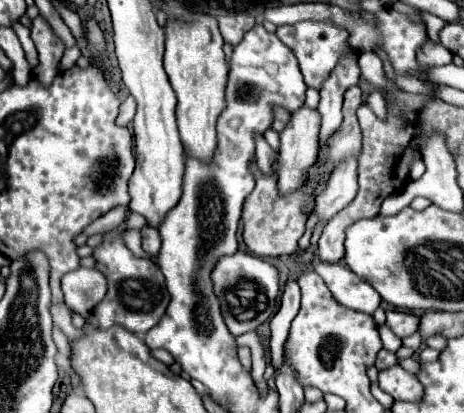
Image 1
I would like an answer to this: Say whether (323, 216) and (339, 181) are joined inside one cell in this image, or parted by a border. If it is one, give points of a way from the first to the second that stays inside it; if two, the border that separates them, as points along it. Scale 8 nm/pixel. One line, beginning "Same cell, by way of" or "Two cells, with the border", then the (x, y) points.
Same cell, by way of (326, 199)

